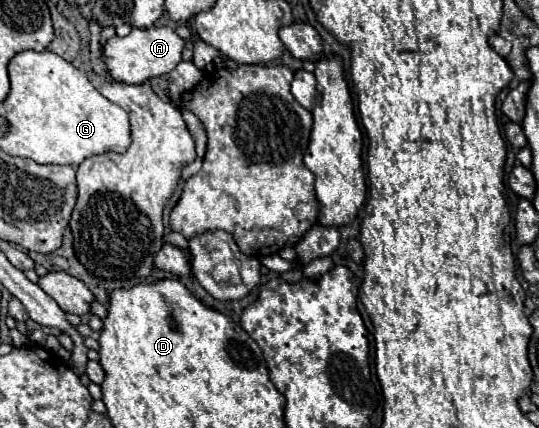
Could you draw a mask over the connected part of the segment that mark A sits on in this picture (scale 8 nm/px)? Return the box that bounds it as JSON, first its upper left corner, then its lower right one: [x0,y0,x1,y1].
[101,27,185,85]

